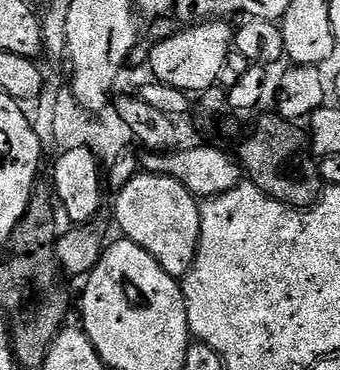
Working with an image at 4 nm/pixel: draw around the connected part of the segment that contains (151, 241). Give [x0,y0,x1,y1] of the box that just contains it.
[115,172,201,279]

